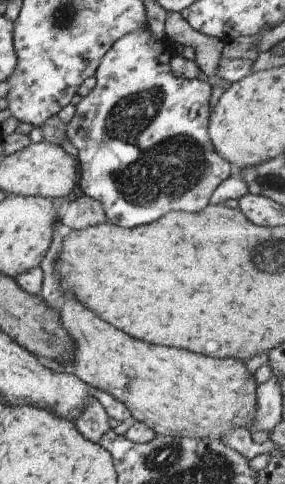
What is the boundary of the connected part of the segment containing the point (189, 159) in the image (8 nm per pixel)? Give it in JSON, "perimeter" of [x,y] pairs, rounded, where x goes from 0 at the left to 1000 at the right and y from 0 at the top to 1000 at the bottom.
{"perimeter":[[[523,58],[491,60],[460,66],[428,76],[358,122],[344,145],[330,159],[340,163],[340,176],[305,198],[277,211],[270,231],[235,264],[235,283],[242,293],[270,308],[270,349],[281,388],[295,403],[319,411],[340,413],[365,432],[368,448],[382,461],[414,465],[418,469],[470,471],[498,465],[523,465],[565,452],[604,436],[639,436],[656,440],[709,438],[737,424],[747,397],[814,360],[821,353],[811,343],[754,312],[730,277],[730,244],[733,244],[733,209],[740,200],[740,182],[733,174],[705,169],[695,163],[639,163],[607,155],[600,147],[600,124],[625,114],[618,103],[618,87],[572,74],[565,83],[551,83],[537,74]]]}

